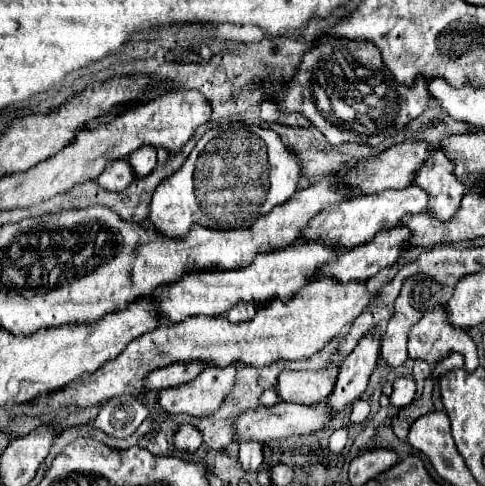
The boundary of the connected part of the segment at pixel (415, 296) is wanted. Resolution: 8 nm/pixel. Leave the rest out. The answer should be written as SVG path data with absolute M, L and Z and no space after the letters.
M411 277L405 281L403 289L401 289L401 295L399 299L395 301L395 313L393 317L389 319L389 325L387 325L387 333L381 341L381 361L389 367L389 369L401 369L405 365L405 361L409 359L407 355L407 343L409 343L409 333L411 333L411 327L427 313L431 311L437 303L443 301L441 297L441 291L443 287L437 285L435 281L431 281L429 277Z

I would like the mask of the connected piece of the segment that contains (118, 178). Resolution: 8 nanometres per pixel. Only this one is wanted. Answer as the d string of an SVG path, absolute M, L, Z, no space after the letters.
M115 159L97 177L97 183L109 191L123 191L125 187L129 187L133 183L133 179L135 179L135 173L133 173L129 161L127 159Z

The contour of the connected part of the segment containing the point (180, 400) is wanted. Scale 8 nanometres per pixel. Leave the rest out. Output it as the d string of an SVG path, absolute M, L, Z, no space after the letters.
M231 363L225 369L207 365L193 381L163 389L161 391L161 409L167 413L187 413L193 417L209 417L219 409L223 399L235 387L235 375L241 363Z

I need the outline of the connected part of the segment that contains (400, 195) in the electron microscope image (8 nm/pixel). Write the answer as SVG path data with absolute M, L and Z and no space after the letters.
M411 185L411 187L399 189L399 191L387 189L387 191L373 193L373 195L359 195L359 197L347 199L343 205L335 205L331 209L325 209L323 213L319 213L319 217L315 217L315 221L311 221L311 229L307 229L307 233L303 233L303 239L321 239L325 243L349 249L349 247L371 241L379 231L401 225L405 215L425 213L427 205L429 205L429 195L419 185Z

